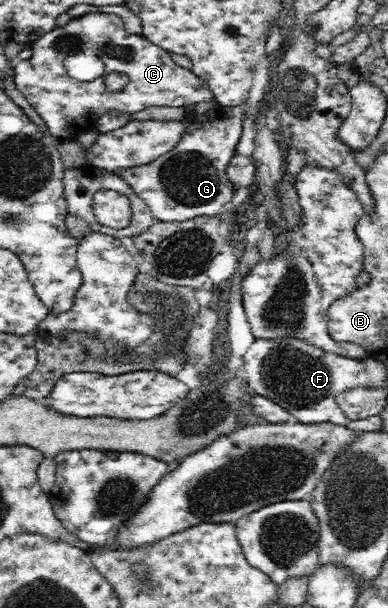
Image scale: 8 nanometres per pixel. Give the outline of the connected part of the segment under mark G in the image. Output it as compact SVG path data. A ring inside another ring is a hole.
M218 104L216 109L209 110L201 115L187 113L191 128L182 134L180 142L170 152L162 154L156 160L134 169L116 170L137 194L149 206L154 221L162 222L185 222L197 216L208 215L213 217L220 212L220 208L230 201L236 201L238 194L234 194L232 183L226 178L226 166L230 164L232 157L236 155L236 146L242 136L242 122L245 118L242 106L228 106L226 119L222 118L222 106Z

